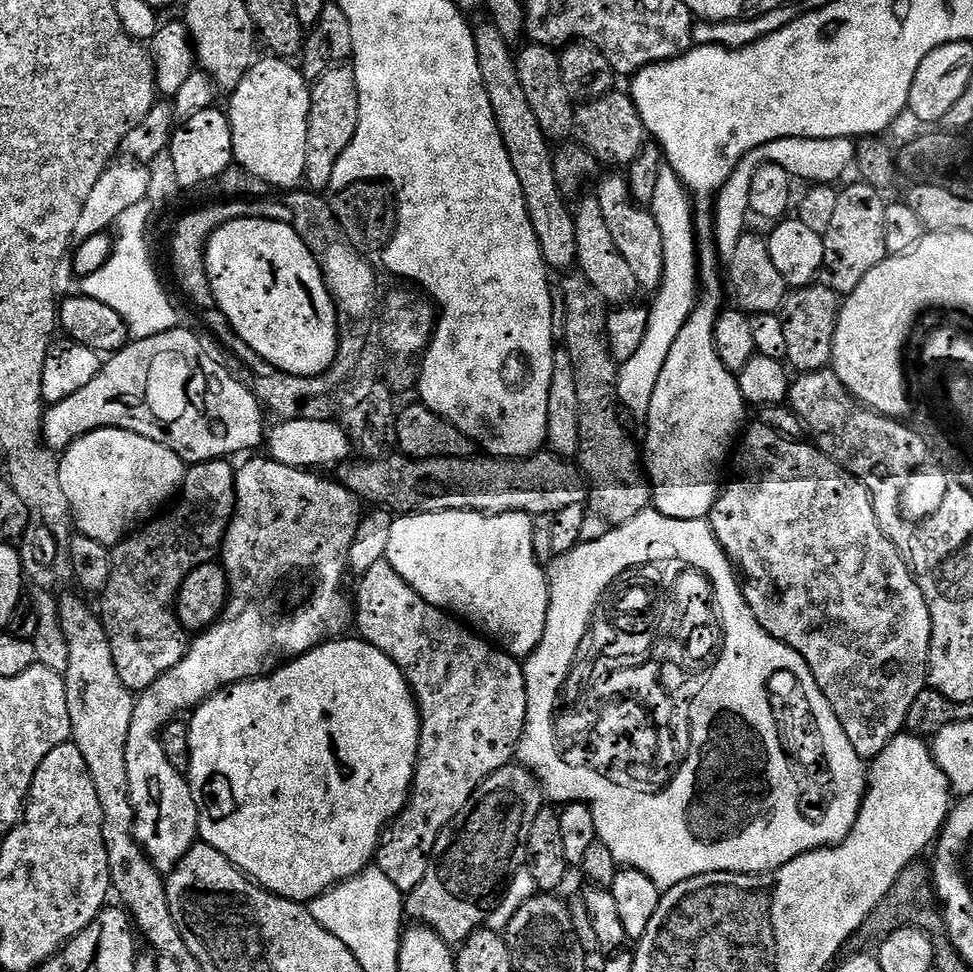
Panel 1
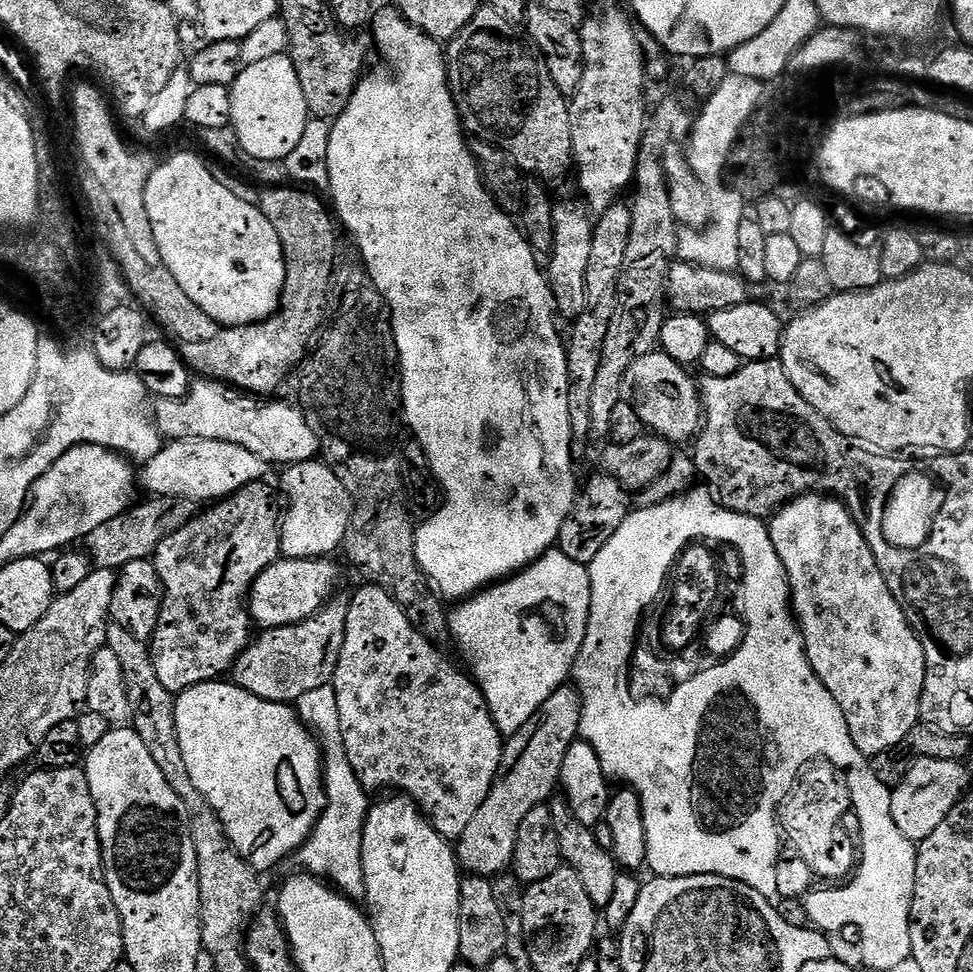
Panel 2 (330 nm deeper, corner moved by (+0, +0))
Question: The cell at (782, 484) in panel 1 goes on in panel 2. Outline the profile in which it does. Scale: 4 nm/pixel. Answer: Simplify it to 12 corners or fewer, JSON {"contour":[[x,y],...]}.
{"contour":[[843,500],[771,517],[814,674],[869,758],[926,654]]}

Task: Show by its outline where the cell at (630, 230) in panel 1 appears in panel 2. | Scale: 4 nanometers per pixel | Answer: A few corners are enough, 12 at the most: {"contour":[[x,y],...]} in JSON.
{"contour":[[627,11],[579,25],[575,171],[599,214],[633,187],[644,51]]}

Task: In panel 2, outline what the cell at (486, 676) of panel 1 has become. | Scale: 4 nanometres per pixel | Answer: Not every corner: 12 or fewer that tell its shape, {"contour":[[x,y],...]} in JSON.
{"contour":[[386,590],[348,601],[331,686],[364,787],[455,842],[506,743]]}

